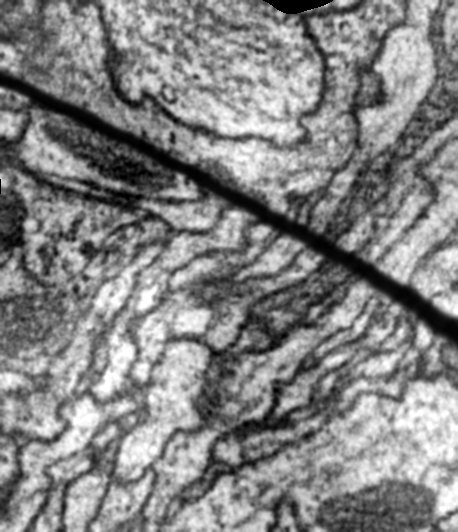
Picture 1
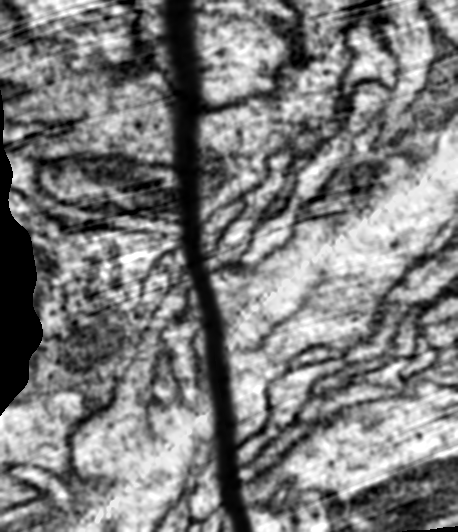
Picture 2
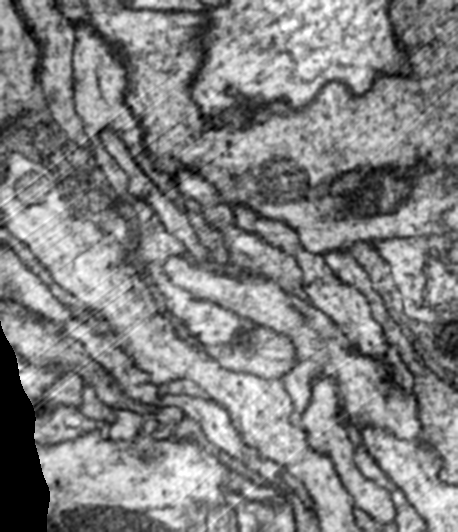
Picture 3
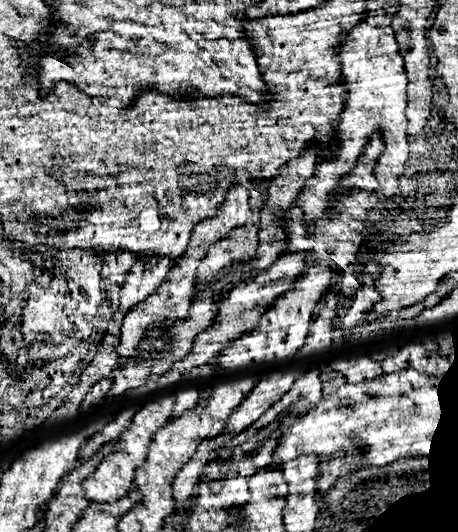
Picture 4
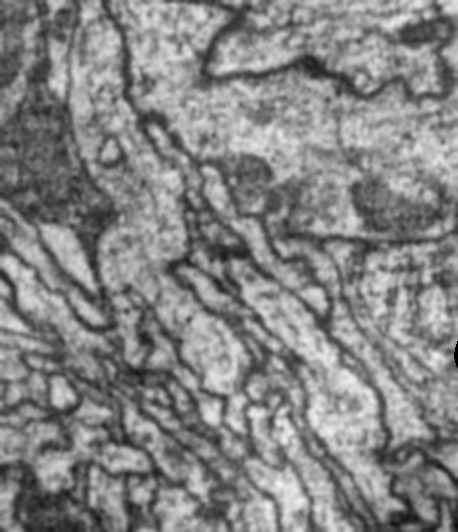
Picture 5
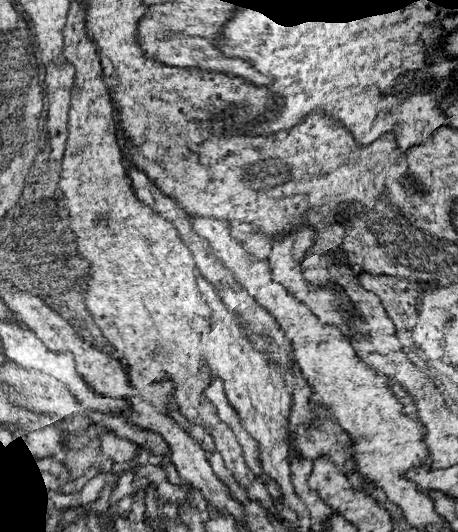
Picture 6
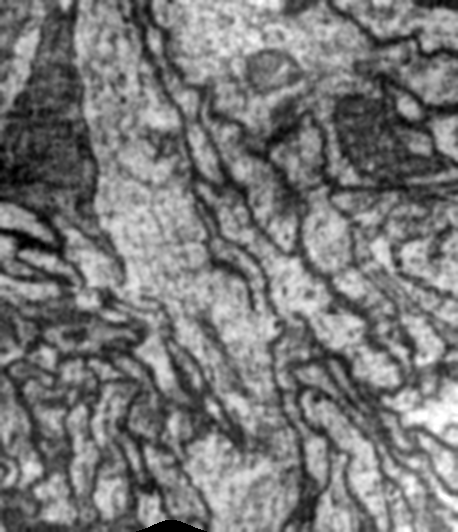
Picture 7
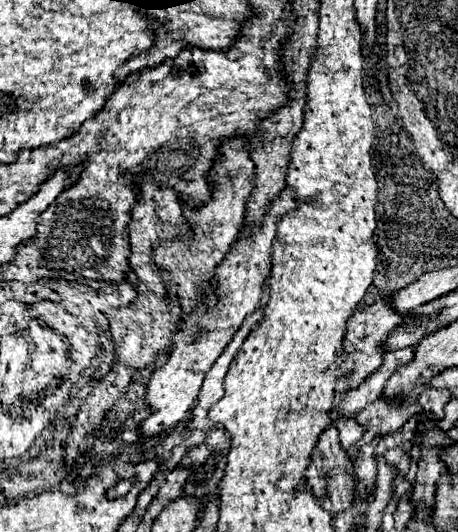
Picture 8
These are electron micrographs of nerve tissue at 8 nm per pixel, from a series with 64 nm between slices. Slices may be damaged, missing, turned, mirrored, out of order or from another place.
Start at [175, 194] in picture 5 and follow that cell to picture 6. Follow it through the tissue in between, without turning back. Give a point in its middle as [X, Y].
[151, 306]

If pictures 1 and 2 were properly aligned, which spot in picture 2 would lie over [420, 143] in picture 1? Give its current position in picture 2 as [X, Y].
[433, 119]

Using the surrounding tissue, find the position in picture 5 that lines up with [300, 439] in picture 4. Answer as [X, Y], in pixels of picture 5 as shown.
[138, 466]

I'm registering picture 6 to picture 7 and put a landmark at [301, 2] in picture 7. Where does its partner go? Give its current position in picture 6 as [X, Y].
[301, 109]

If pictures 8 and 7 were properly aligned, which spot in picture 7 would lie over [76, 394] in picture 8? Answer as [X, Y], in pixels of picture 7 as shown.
[398, 291]

